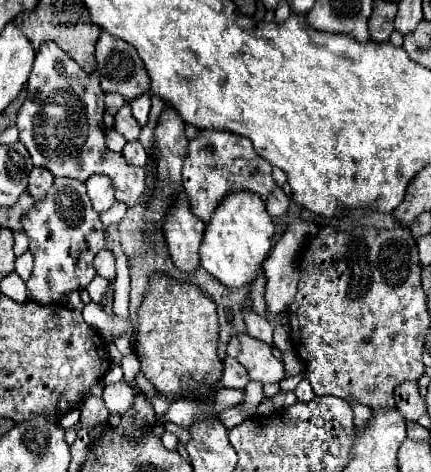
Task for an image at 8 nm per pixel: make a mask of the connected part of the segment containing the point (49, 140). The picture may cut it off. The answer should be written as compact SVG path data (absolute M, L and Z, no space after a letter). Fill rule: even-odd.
M44 42L36 54L28 78L28 96L18 112L20 142L28 148L36 166L48 168L54 176L86 182L92 174L106 174L116 188L116 200L132 206L146 188L146 168L132 168L122 154L108 150L104 142L104 92L98 74L86 74L56 42Z

